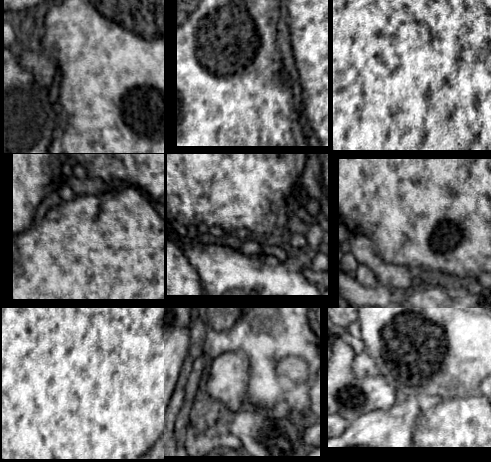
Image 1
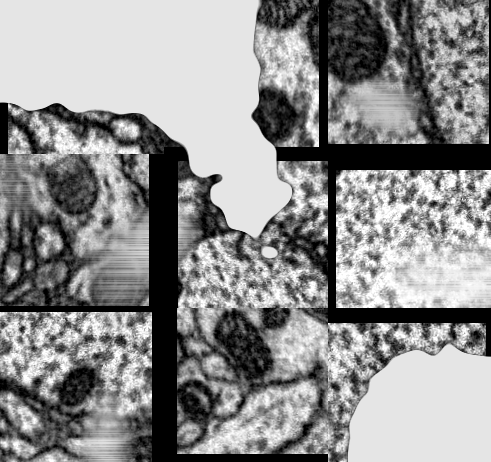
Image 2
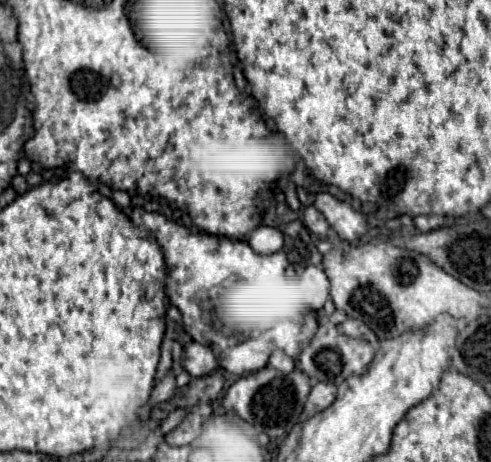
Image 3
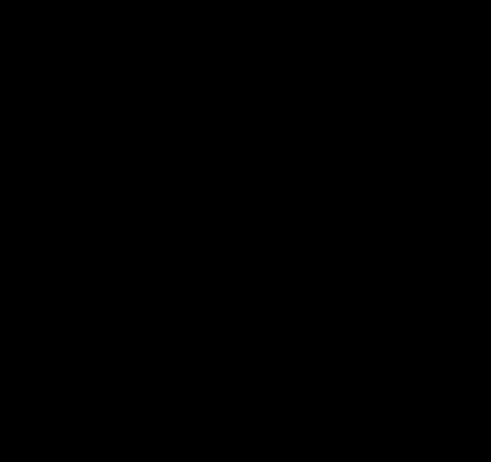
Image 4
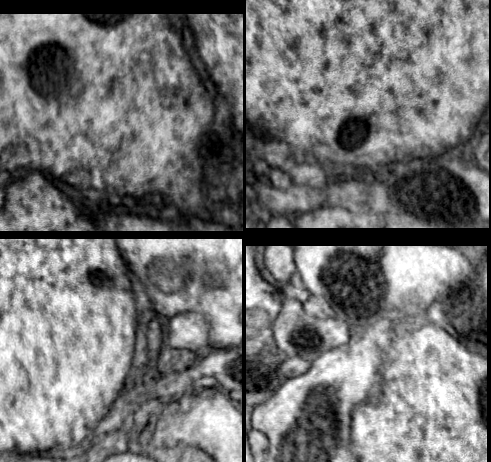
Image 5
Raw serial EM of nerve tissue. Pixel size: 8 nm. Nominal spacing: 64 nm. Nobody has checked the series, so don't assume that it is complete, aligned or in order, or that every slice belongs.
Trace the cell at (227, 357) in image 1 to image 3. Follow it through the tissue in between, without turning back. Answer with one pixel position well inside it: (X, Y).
(197, 360)

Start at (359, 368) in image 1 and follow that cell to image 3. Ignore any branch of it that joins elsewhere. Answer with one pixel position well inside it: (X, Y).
(352, 328)

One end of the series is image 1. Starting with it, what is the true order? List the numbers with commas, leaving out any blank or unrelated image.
1, 5, 2, 3

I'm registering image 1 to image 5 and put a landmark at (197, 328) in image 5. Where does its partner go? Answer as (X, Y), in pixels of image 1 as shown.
(233, 374)

